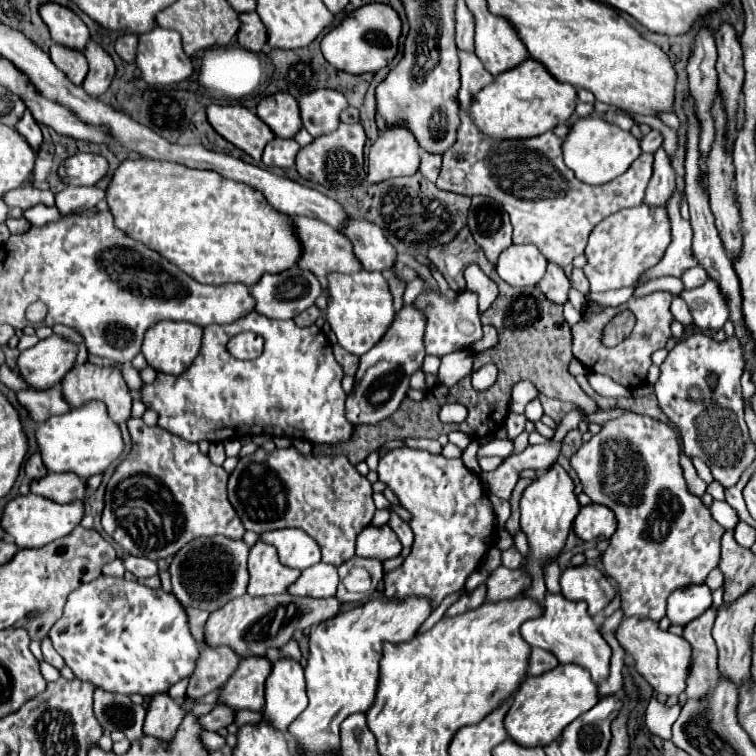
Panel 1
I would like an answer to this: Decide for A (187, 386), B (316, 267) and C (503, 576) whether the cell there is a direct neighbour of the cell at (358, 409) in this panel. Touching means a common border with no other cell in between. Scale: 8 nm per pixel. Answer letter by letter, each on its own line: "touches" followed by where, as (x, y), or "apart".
A: touches (345, 412)
B: apart
C: apart

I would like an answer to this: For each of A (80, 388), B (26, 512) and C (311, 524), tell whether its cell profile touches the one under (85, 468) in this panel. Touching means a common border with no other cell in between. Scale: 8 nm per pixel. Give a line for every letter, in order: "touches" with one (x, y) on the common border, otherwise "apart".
A: touches (104, 405)
B: apart
C: apart

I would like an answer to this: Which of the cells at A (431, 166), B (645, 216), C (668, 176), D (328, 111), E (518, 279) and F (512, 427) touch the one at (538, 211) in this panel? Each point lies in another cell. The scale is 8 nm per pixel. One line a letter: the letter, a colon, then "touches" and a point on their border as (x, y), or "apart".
A: touches (439, 169)
B: touches (604, 219)
C: touches (649, 179)
D: apart
E: touches (536, 247)
F: apart

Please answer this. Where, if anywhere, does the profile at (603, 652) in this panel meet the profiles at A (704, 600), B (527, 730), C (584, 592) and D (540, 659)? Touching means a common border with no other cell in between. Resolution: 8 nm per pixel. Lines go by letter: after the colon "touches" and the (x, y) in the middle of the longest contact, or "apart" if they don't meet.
A: apart
B: touches (583, 668)
C: touches (579, 600)
D: touches (547, 651)

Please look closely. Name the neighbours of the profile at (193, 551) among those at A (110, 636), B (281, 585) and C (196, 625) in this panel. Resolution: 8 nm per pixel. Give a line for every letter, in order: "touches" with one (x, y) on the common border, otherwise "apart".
A: touches (177, 599)
B: touches (247, 571)
C: touches (197, 608)

